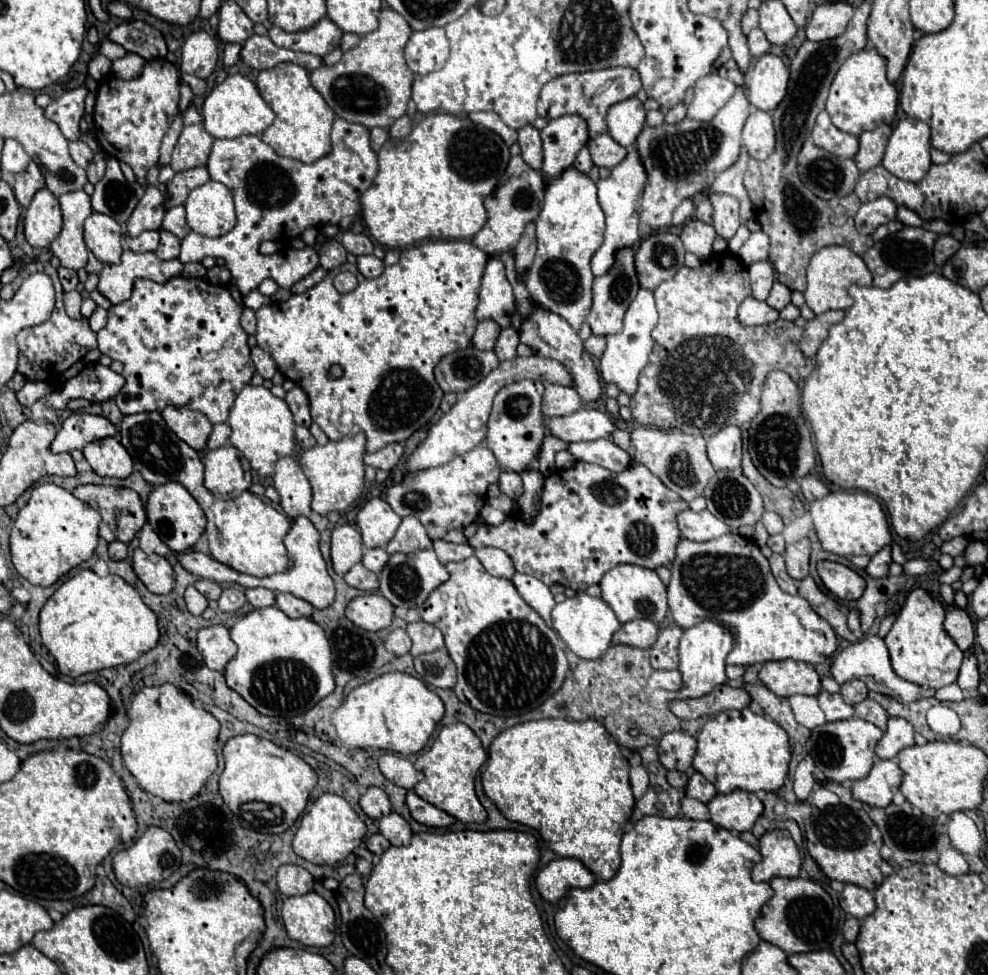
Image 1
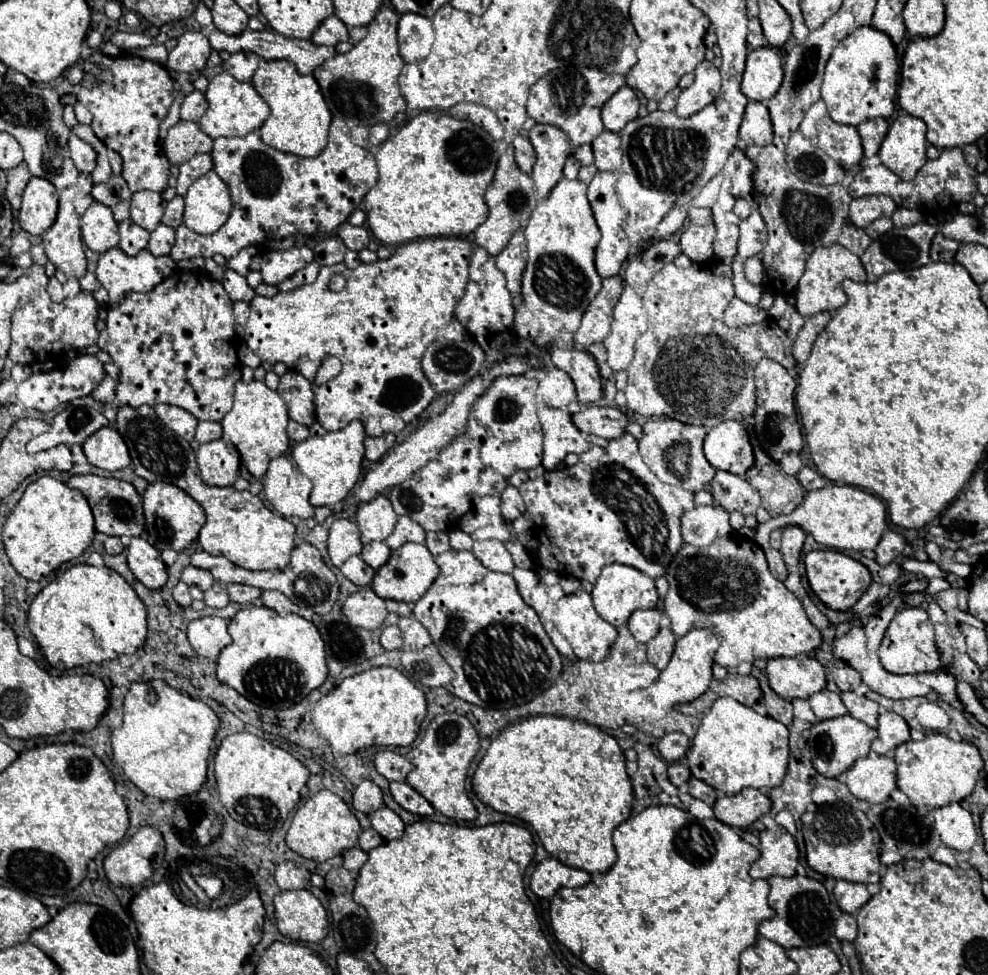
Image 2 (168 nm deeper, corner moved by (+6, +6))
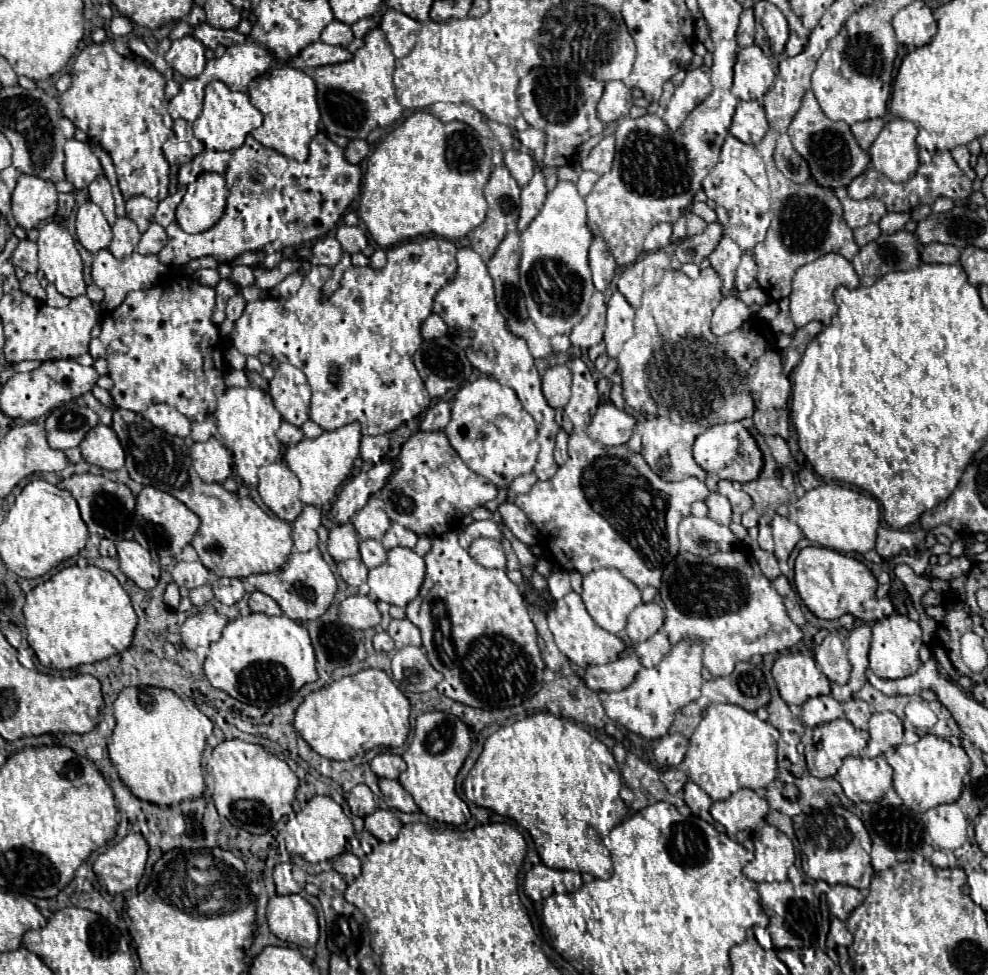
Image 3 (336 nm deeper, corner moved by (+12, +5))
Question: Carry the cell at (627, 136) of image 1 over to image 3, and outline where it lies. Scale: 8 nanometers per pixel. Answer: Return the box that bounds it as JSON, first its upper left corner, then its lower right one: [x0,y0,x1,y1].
[598,81,632,125]

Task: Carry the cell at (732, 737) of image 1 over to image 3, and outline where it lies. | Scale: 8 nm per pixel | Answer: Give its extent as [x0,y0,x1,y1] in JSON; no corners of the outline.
[684,703,780,799]

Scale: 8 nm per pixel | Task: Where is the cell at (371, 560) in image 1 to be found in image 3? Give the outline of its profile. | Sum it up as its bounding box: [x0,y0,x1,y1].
[360,539,386,569]

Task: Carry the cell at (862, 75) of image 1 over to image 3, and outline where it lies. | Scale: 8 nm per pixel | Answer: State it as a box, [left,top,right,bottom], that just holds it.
[812,7,898,125]

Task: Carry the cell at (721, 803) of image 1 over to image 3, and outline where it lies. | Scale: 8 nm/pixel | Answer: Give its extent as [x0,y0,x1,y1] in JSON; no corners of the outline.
[710,789,768,833]

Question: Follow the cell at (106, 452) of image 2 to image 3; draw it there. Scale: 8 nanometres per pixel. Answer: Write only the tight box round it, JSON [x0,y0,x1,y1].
[80,423,124,471]

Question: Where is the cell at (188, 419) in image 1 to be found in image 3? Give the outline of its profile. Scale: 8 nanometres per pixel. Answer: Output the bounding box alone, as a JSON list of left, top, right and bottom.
[142,403,190,437]

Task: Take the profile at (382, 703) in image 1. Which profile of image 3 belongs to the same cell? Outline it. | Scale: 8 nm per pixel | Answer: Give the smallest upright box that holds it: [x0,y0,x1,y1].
[294,669,410,761]

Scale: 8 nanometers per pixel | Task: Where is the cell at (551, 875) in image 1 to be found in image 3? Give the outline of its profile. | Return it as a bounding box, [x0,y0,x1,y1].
[524,863,582,901]

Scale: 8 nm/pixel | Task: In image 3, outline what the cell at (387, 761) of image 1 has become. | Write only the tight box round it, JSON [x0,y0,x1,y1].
[370,753,406,779]

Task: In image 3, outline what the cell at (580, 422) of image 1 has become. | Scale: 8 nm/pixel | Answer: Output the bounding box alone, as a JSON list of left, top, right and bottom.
[586,403,634,445]

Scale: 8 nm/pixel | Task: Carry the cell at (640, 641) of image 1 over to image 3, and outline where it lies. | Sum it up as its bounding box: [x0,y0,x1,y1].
[626,603,664,643]

